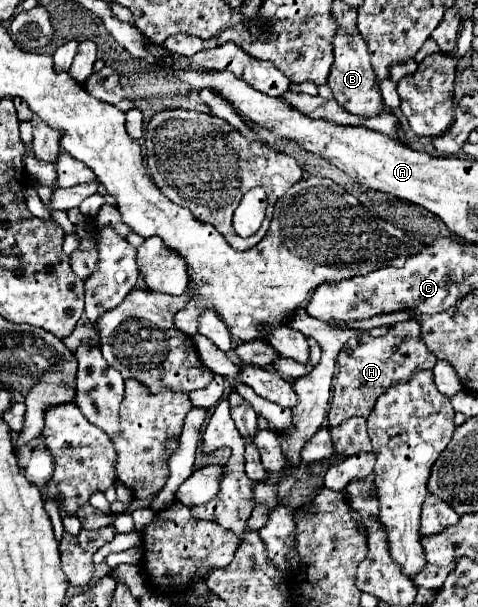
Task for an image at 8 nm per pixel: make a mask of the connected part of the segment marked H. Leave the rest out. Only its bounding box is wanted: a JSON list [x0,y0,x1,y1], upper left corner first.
[329,318,437,426]

